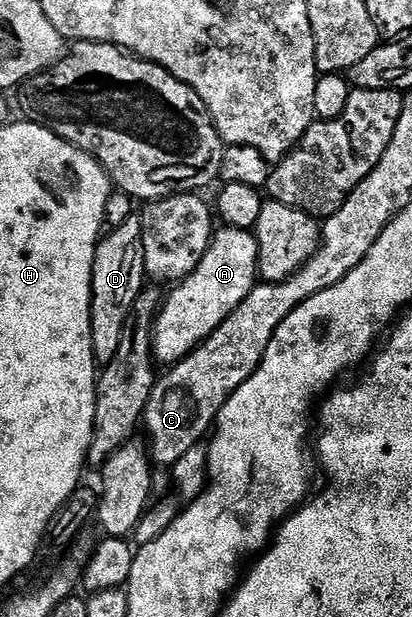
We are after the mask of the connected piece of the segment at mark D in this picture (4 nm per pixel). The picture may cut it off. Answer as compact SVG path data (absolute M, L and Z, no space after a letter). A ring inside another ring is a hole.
M133 216L117 228L112 234L104 233L99 245L95 248L93 264L93 280L91 281L91 339L96 363L106 364L117 356L117 347L121 345L121 332L125 328L125 320L137 300L137 296L145 289L145 271L143 269L143 219Z

